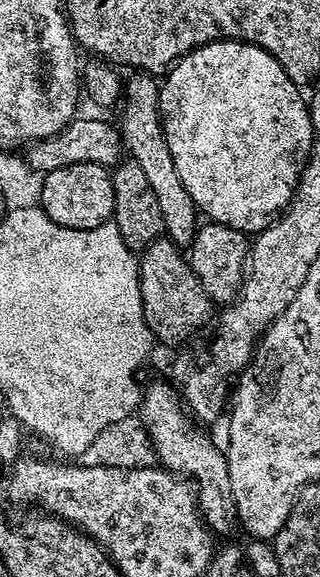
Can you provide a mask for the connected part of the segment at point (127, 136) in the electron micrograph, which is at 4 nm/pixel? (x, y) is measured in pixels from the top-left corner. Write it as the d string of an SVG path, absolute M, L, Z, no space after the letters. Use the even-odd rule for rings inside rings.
M138 71L129 74L129 77L125 76L120 108L119 131L124 151L135 162L139 162L147 186L151 194L155 194L155 202L159 202L159 214L165 223L164 235L178 246L192 244L193 236L199 227L199 213L191 194L187 194L179 178L179 170L175 170L173 155L167 146L167 138L161 125L161 89L158 77Z

